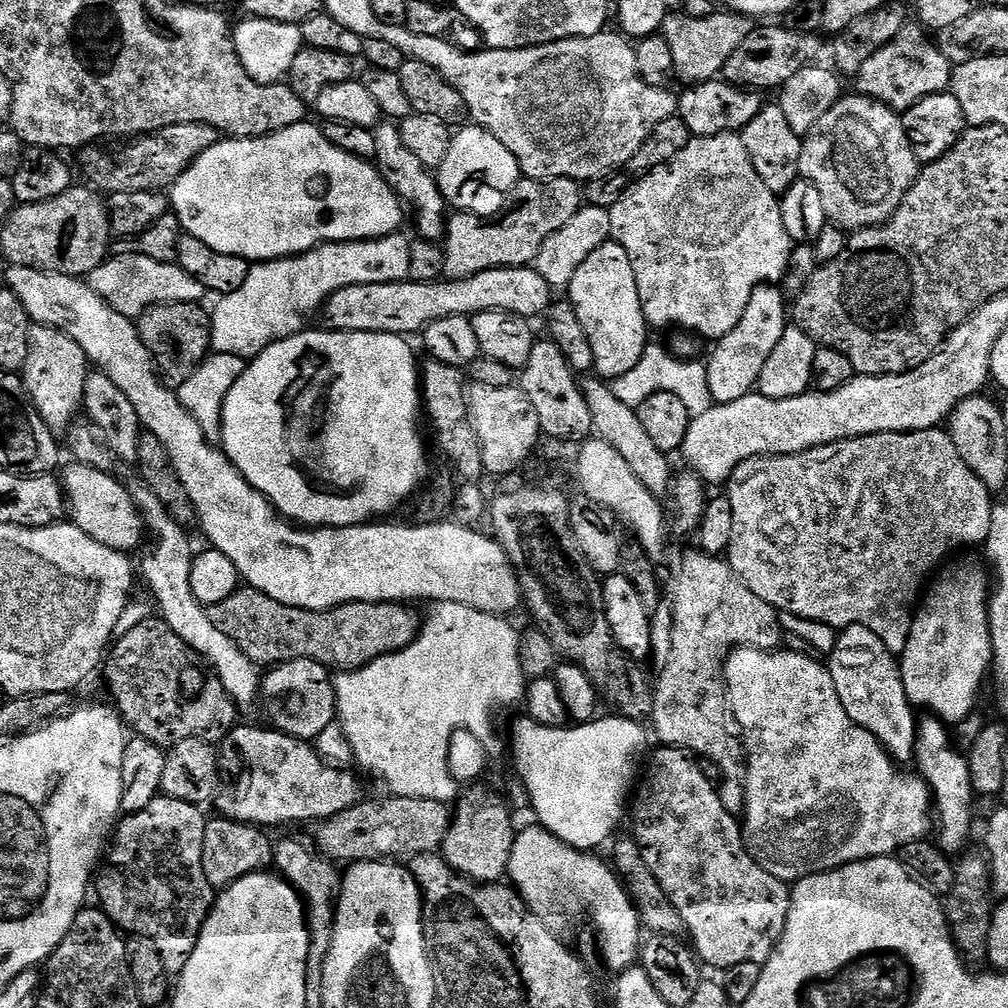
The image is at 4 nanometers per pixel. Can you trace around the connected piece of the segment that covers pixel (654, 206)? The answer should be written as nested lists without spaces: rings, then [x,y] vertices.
[[[719,132],[717,136],[697,136],[689,140],[688,145],[673,160],[641,175],[637,180],[640,181],[633,188],[631,185],[610,210],[610,226],[612,239],[622,246],[622,250],[626,250],[626,255],[630,257],[630,266],[634,266],[634,282],[638,282],[638,298],[642,298],[642,310],[649,329],[681,324],[684,327],[681,329],[691,330],[700,338],[705,336],[709,342],[720,340],[738,326],[746,310],[746,302],[750,302],[750,294],[754,294],[756,288],[772,286],[783,281],[786,274],[794,242],[790,234],[786,234],[777,193],[772,192],[770,186],[762,182],[762,178],[758,178],[758,170],[754,170],[746,146],[742,146],[739,135],[734,132]]]

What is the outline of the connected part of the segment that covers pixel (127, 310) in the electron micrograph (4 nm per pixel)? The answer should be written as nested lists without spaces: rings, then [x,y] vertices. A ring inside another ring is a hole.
[[[135,254],[127,255],[109,255],[86,277],[86,283],[94,290],[94,294],[118,310],[118,314],[139,318],[156,304],[194,304],[203,301],[203,296],[206,296],[202,282],[198,282],[198,278],[190,278],[190,274],[186,274],[186,270],[182,270],[179,264],[154,262],[154,258]]]

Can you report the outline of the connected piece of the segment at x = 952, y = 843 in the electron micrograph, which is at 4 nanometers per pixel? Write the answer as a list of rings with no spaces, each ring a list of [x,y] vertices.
[[[926,716],[917,723],[913,759],[917,773],[929,788],[934,822],[938,824],[937,847],[948,856],[957,855],[967,847],[965,844],[972,824],[972,800],[976,798],[967,757],[954,747],[951,731],[944,721]]]

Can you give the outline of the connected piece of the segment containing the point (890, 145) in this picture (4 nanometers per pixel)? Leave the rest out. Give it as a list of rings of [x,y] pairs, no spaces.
[[[847,96],[839,99],[826,114],[822,114],[820,121],[803,137],[800,175],[816,187],[829,221],[836,227],[845,230],[874,228],[878,224],[885,224],[898,210],[904,195],[916,182],[922,164],[916,159],[906,138],[904,121],[897,113],[868,96]]]

